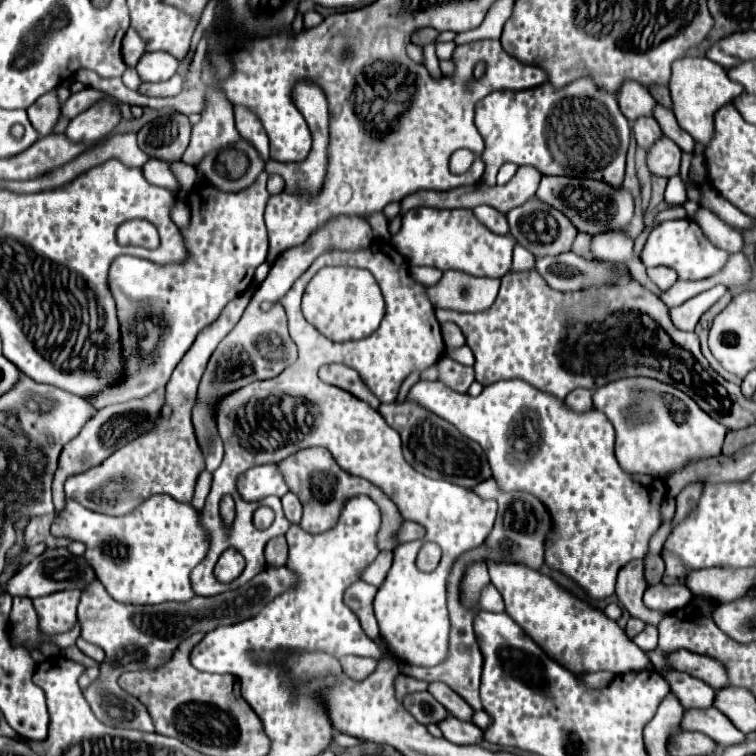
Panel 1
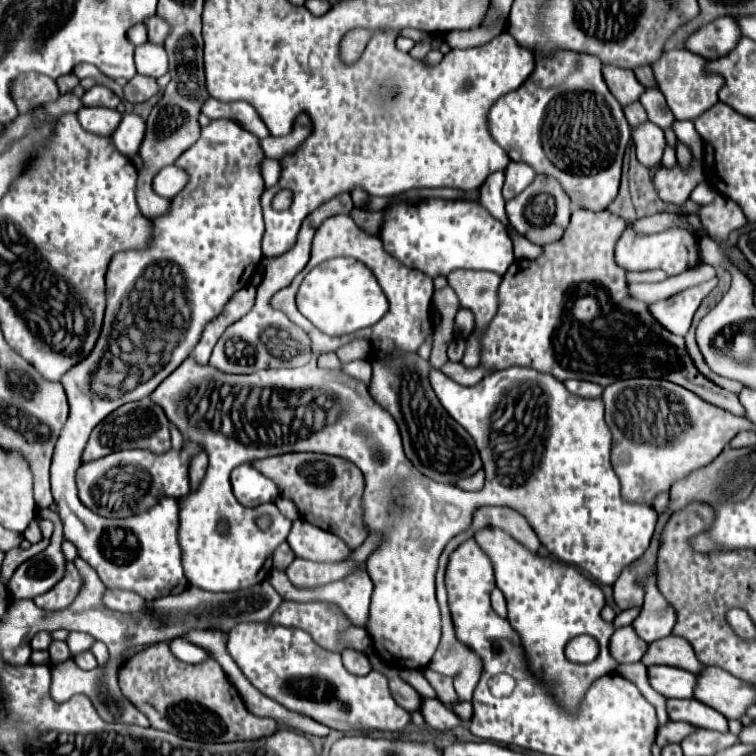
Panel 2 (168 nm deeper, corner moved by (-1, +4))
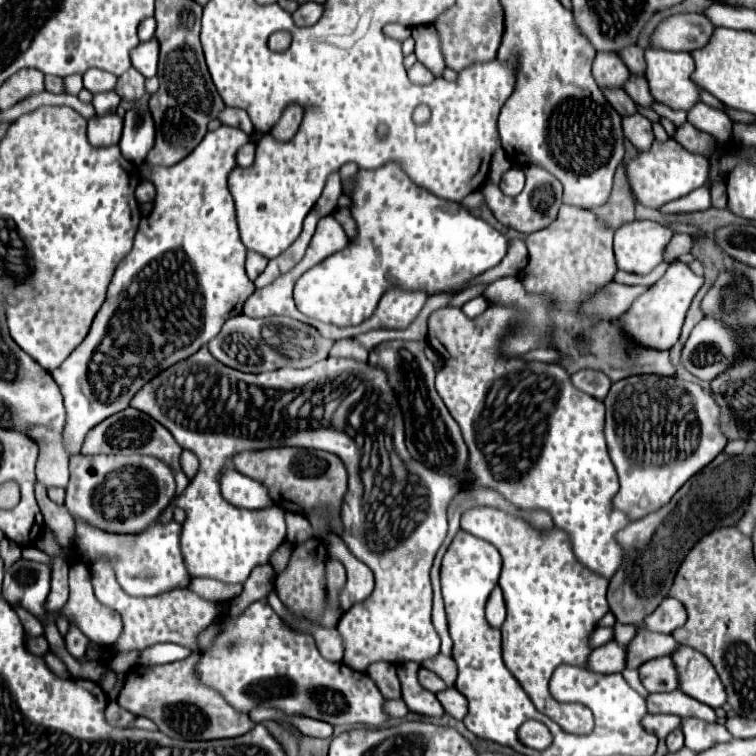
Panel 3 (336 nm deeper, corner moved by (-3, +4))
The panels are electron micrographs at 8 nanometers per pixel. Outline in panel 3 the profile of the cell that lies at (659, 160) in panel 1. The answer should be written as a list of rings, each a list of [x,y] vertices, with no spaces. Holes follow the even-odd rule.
[[[633,114],[633,116],[623,116],[621,120],[625,138],[637,148],[637,150],[649,150],[651,142],[655,140],[653,136],[653,128],[651,122],[641,116],[641,114]]]

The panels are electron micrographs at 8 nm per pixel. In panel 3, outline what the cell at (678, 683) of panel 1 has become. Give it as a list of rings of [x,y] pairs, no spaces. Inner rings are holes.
[[[669,656],[653,658],[639,666],[639,678],[641,684],[647,688],[647,692],[671,692],[679,688],[677,672],[673,668],[673,660]]]

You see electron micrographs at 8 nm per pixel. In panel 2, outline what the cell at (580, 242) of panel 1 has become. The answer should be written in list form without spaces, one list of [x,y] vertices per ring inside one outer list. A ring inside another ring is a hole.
[[[579,208],[573,210],[563,238],[555,244],[543,246],[545,254],[541,258],[515,260],[499,284],[499,310],[491,324],[479,332],[483,368],[487,366],[487,370],[493,372],[511,366],[529,366],[537,372],[551,374],[559,382],[569,378],[589,380],[603,388],[627,378],[661,378],[679,384],[697,396],[703,396],[703,400],[715,404],[717,408],[723,408],[735,416],[743,416],[743,406],[739,404],[737,394],[717,386],[695,368],[687,352],[685,338],[667,332],[653,318],[649,306],[631,296],[627,270],[615,262],[615,244],[625,228],[627,222],[609,210],[591,212]]]

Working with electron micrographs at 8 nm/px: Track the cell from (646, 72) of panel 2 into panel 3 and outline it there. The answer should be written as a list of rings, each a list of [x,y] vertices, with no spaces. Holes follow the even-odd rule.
[[[641,46],[625,48],[625,52],[621,52],[619,56],[625,62],[625,66],[629,68],[629,72],[633,72],[633,74],[643,74],[645,72],[645,58],[643,58],[643,48]]]

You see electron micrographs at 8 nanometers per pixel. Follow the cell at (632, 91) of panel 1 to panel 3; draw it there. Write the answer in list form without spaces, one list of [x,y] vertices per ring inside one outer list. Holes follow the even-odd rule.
[[[597,52],[595,60],[593,60],[593,76],[595,76],[595,82],[599,86],[607,86],[607,88],[617,86],[617,88],[621,88],[629,78],[629,70],[617,54]]]

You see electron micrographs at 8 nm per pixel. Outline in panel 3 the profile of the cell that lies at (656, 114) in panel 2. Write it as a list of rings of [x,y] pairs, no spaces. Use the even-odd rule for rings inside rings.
[[[629,76],[629,80],[627,80],[627,84],[625,84],[625,88],[623,88],[637,104],[641,104],[641,106],[651,106],[651,102],[653,102],[653,96],[651,96],[651,92],[649,92],[649,86],[647,86],[647,80],[645,80],[645,76]]]

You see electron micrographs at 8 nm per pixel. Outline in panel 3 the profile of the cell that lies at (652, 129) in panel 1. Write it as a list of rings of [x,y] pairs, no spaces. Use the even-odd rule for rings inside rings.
[[[601,88],[601,92],[607,96],[609,104],[613,104],[613,108],[621,114],[621,116],[629,116],[629,114],[635,114],[635,102],[627,96],[627,92],[623,88]]]

